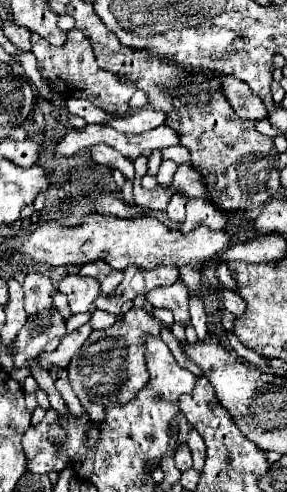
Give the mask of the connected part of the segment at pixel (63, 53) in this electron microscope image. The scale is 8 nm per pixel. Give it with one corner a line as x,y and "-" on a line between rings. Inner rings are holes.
76,28
70,30
68,42
60,48
48,44
38,34
32,34
32,54
36,56
38,70
40,70
42,78
50,84
52,92
58,92
66,98
86,98
96,108
100,108
108,114
122,114
124,116
128,112
128,108
130,108
128,102
130,102
132,94
136,92
136,88
132,86
132,82
120,82
120,78
116,78
114,74
108,74
98,68
92,46
80,30
76,30

